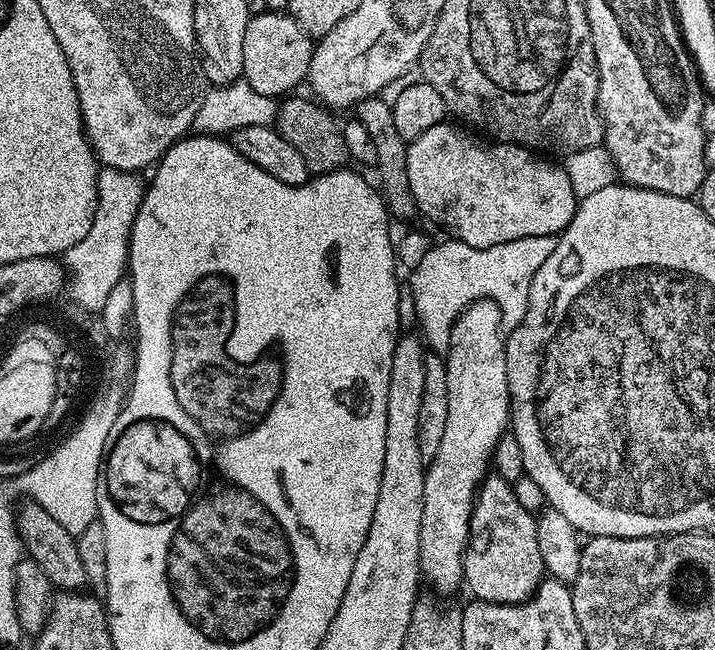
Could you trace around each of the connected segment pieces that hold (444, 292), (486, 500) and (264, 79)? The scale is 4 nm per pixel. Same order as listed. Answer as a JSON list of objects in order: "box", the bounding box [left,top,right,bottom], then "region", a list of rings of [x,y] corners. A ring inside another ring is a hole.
[{"box":[410,236,556,354],"region":[[[531,236],[489,248],[466,246],[466,242],[451,238],[444,238],[441,244],[433,243],[426,258],[410,272],[416,324],[427,347],[436,354],[447,353],[457,316],[476,300],[492,300],[498,306],[503,327],[517,328],[526,314],[530,282],[534,282],[534,274],[538,274],[542,262],[554,254],[556,242],[556,236]],[[444,264],[452,264],[452,272],[445,276]]]},{"box":[464,474,546,604],"region":[[[489,474],[476,492],[468,545],[464,551],[464,584],[477,600],[495,604],[523,604],[529,600],[546,573],[538,550],[536,516],[522,510],[512,484]]]},{"box":[242,10,313,97],"region":[[[263,10],[249,15],[246,39],[242,42],[242,78],[258,94],[287,97],[307,81],[313,47],[313,37],[287,12]]]}]

